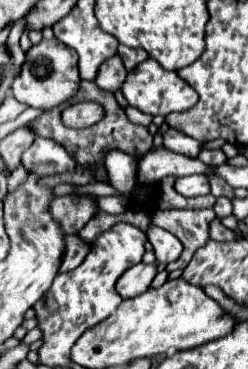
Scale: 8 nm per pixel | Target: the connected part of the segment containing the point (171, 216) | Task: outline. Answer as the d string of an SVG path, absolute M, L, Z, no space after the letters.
M157 209L151 215L151 221L157 227L171 231L177 239L181 239L185 247L181 257L167 265L169 271L183 269L191 261L193 253L209 241L209 223L215 217L217 215L213 209L171 209L171 211Z

